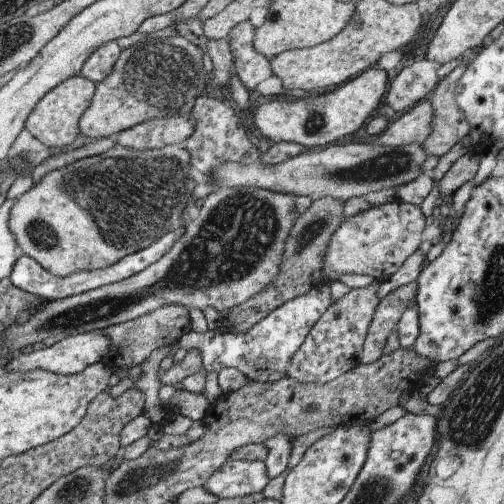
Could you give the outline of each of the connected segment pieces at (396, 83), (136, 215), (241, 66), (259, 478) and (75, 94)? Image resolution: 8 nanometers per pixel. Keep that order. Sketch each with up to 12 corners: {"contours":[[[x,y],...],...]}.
{"contours":[[[425,57],[390,82],[386,100],[397,115],[429,98],[439,62]],[[117,144],[10,208],[19,252],[64,277],[174,230],[181,144]],[[250,20],[226,37],[236,74],[250,90],[273,74],[271,61],[252,46]],[[230,459],[205,486],[218,498],[262,492],[265,462]],[[81,74],[40,98],[25,127],[47,148],[72,146],[95,83]]]}

